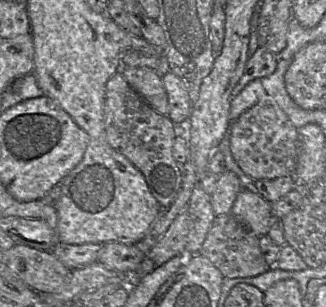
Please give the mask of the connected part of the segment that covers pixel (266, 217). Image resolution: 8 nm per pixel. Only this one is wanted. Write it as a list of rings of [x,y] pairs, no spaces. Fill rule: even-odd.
[[[243,189],[236,198],[231,214],[258,237],[267,235],[275,221],[271,213],[271,203],[260,194]]]

